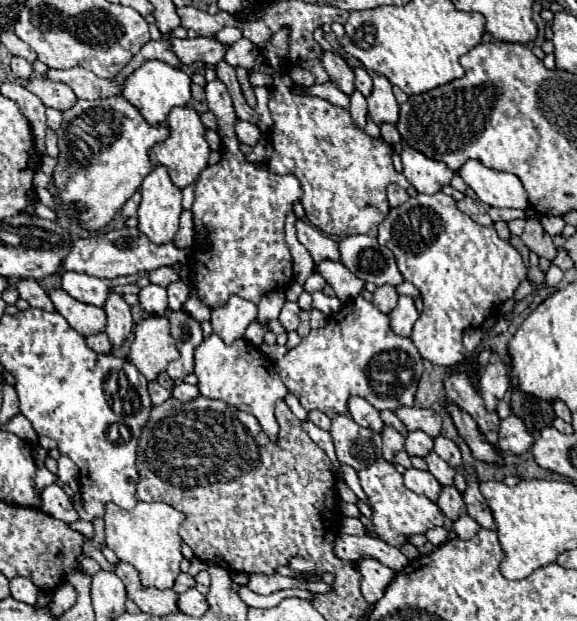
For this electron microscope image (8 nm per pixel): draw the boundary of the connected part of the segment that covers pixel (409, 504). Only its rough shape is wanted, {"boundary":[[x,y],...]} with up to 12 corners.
{"boundary":[[391,462],[359,470],[373,526],[395,548],[443,526],[433,500]]}

